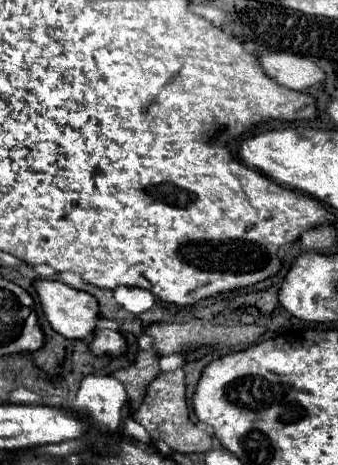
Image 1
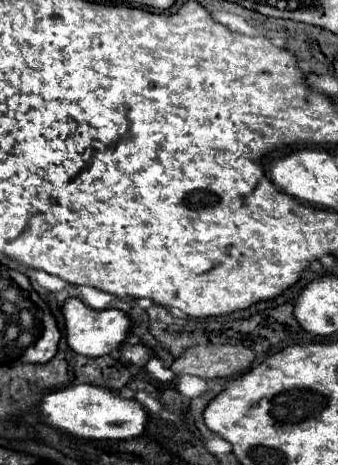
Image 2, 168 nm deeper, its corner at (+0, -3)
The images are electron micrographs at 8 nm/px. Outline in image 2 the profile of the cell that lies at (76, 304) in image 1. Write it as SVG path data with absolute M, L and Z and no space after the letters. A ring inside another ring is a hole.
M75 296L65 300L61 314L63 314L63 320L65 320L65 332L67 332L65 336L67 336L69 348L75 350L77 354L91 356L91 358L115 352L125 342L129 328L131 328L131 320L121 310L113 310L113 308L95 310Z

